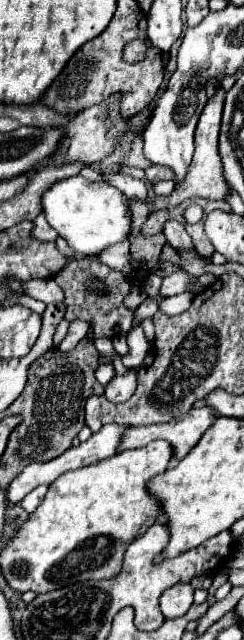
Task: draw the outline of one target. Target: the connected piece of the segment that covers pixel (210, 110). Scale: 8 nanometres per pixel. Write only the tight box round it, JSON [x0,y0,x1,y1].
[154,87,228,209]

